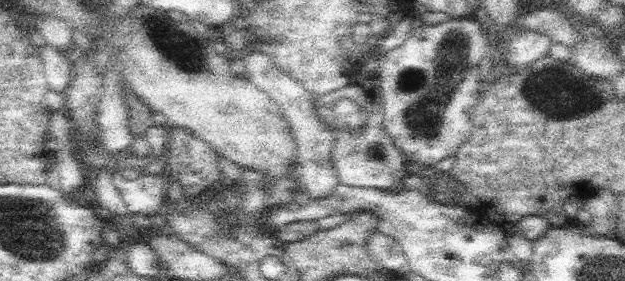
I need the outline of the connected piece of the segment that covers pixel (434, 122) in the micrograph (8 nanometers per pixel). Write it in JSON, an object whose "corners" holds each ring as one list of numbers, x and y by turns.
{"corners":[[458,18,438,23,435,26,416,24,405,42,388,51,378,51,374,58,377,65,375,78,383,96,384,132,394,140,396,147,403,151,411,164,424,164,428,168,443,159,454,156,470,138,473,131,471,110,481,101,480,75,478,65,484,56,489,55,493,39,491,31,484,33,478,19]]}

